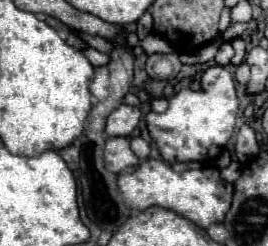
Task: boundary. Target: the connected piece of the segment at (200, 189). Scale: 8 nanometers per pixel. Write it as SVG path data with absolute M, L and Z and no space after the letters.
M145 160L133 172L119 174L117 186L129 208L145 210L149 206L161 206L185 216L199 228L207 228L215 222L223 222L233 198L233 186L225 182L217 168L197 168L187 172L175 172L163 160Z

